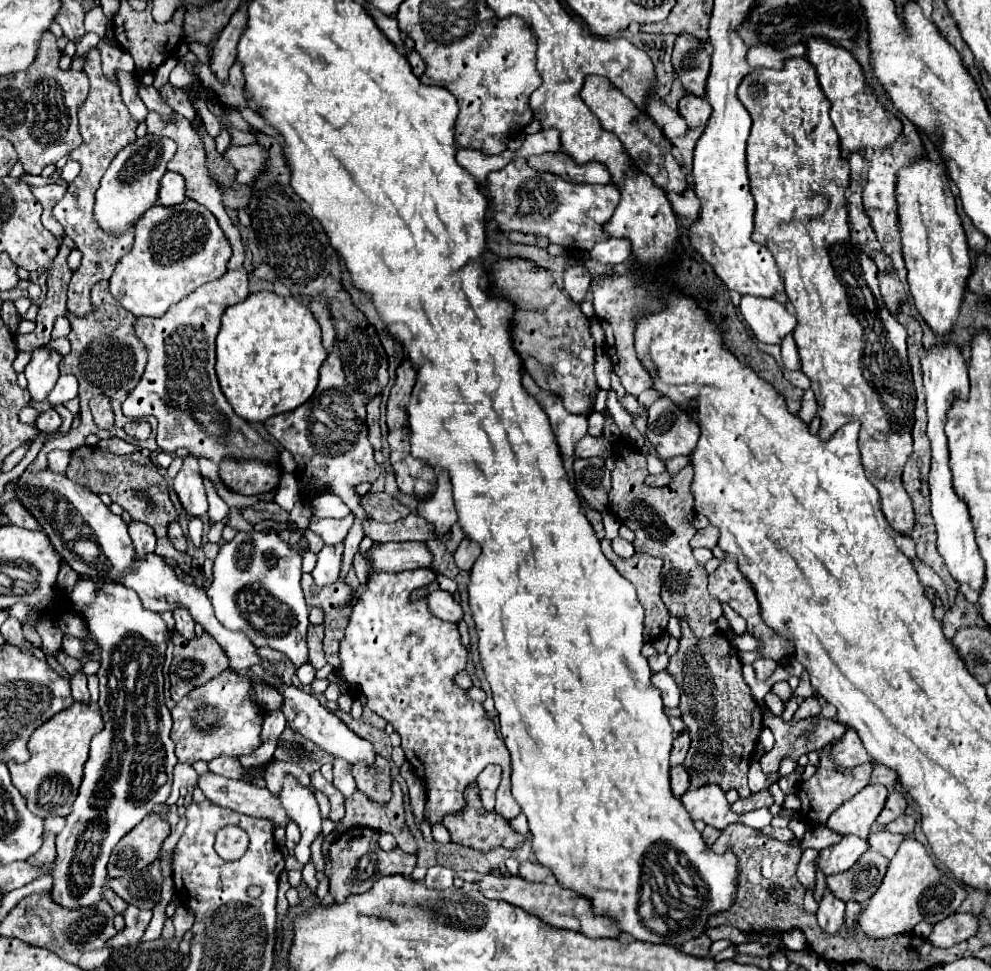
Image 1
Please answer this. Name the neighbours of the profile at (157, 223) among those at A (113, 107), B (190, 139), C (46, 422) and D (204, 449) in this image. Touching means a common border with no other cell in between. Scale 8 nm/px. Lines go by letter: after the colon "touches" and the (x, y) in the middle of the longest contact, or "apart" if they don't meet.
A: touches (125, 255)
B: touches (219, 226)
C: apart
D: touches (182, 298)

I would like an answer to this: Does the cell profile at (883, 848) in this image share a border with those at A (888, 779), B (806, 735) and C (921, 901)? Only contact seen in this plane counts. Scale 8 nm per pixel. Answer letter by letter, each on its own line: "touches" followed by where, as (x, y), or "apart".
A: apart
B: apart
C: touches (897, 848)

